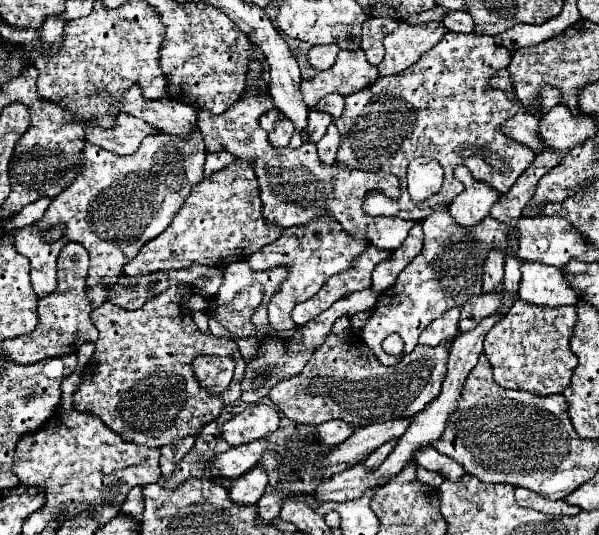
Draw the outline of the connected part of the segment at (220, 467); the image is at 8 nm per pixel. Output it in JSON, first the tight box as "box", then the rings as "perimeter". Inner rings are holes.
{"box":[210,438,266,480],"perimeter":[[[260,438],[256,442],[248,442],[244,446],[236,446],[236,448],[230,448],[228,452],[218,454],[210,470],[212,478],[224,476],[226,480],[234,480],[242,476],[244,472],[248,472],[258,464],[258,460],[264,454],[264,446],[266,446],[266,438],[264,440]]]}

